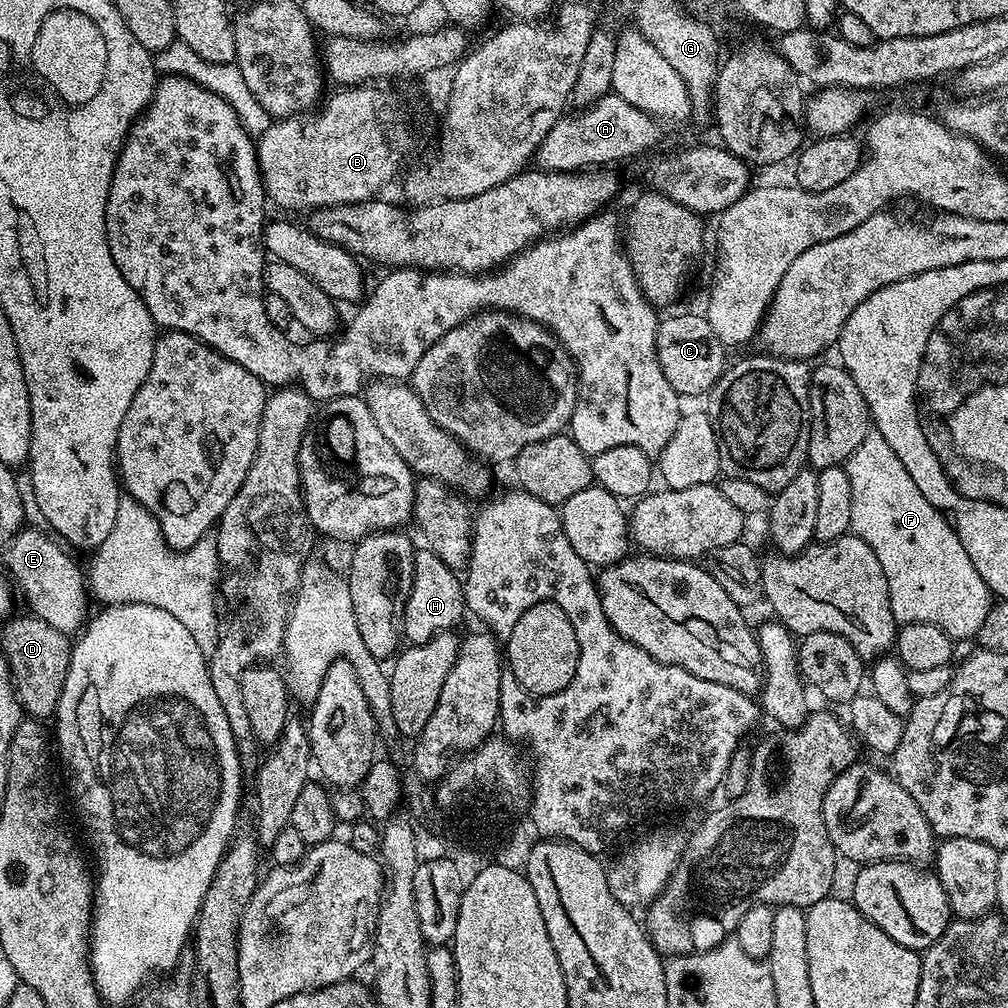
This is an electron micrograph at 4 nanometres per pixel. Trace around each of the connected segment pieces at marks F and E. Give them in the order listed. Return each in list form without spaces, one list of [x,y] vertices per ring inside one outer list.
[[[869,431],[861,445],[848,457],[846,467],[850,482],[850,532],[862,538],[862,542],[878,554],[878,562],[882,562],[890,590],[890,610],[897,625],[930,622],[930,626],[938,626],[938,630],[951,636],[953,641],[975,637],[982,622],[986,622],[994,597],[986,582],[982,582],[982,574],[974,570],[970,554],[966,554],[962,542],[958,542],[958,534],[953,530],[949,517],[937,505],[931,504],[918,486],[914,486],[914,478],[910,478],[906,466],[902,466],[898,454],[890,450],[880,432]]]
[[[25,526],[14,539],[8,541],[3,549],[7,575],[18,589],[19,595],[20,592],[24,595],[24,600],[28,603],[27,611],[31,615],[42,618],[42,622],[50,622],[50,626],[54,626],[54,630],[59,632],[79,633],[90,616],[90,589],[85,573],[63,552],[65,549],[47,531],[40,531],[44,530],[36,526]]]

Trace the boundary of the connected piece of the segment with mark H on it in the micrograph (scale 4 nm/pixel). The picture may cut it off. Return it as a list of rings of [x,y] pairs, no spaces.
[[[427,550],[417,551],[414,555],[414,578],[410,598],[404,611],[403,639],[409,645],[425,644],[443,632],[451,632],[456,623],[466,616],[464,586],[461,577],[438,554]]]

